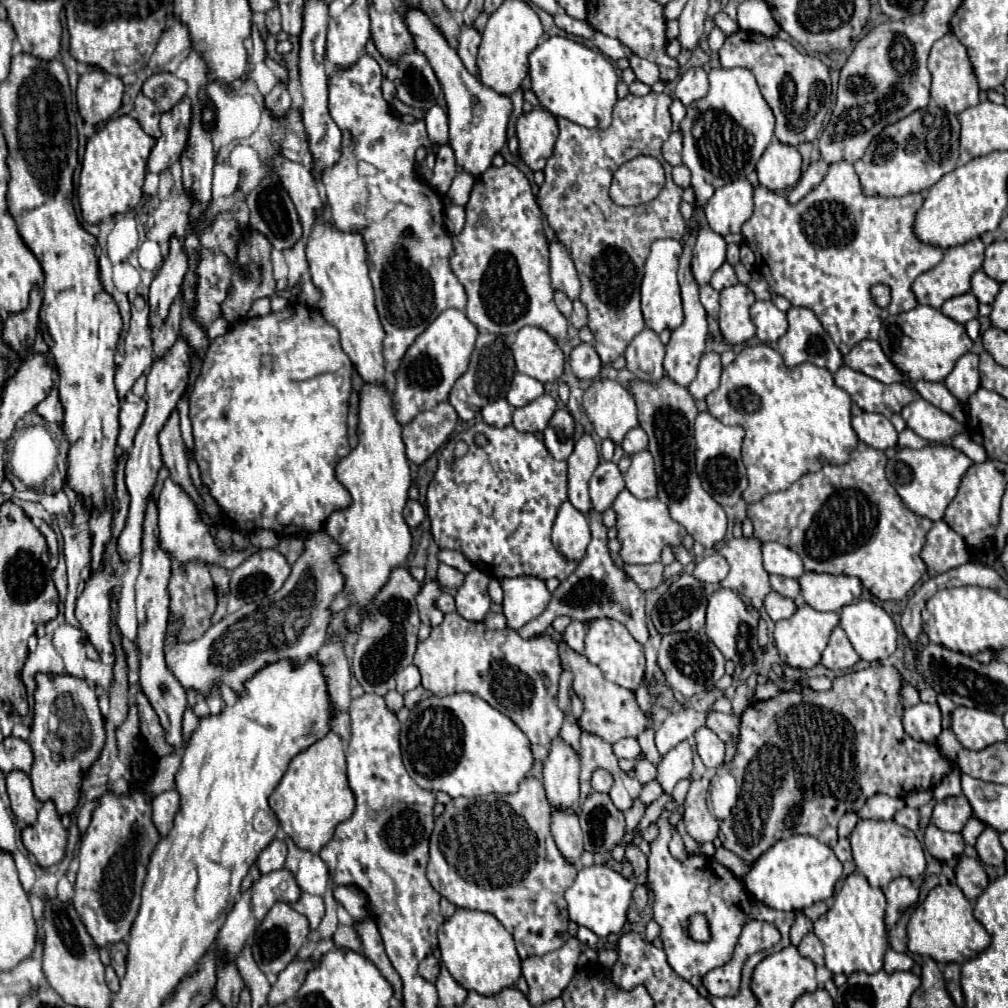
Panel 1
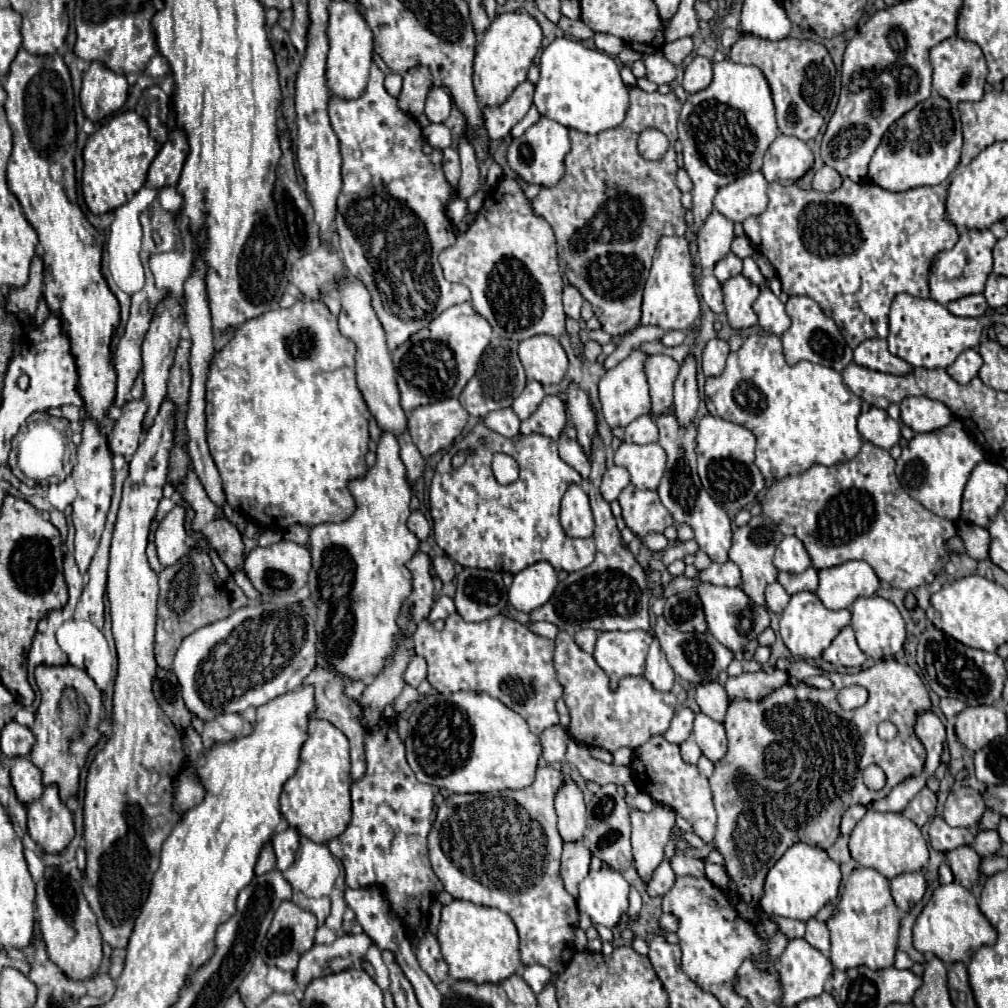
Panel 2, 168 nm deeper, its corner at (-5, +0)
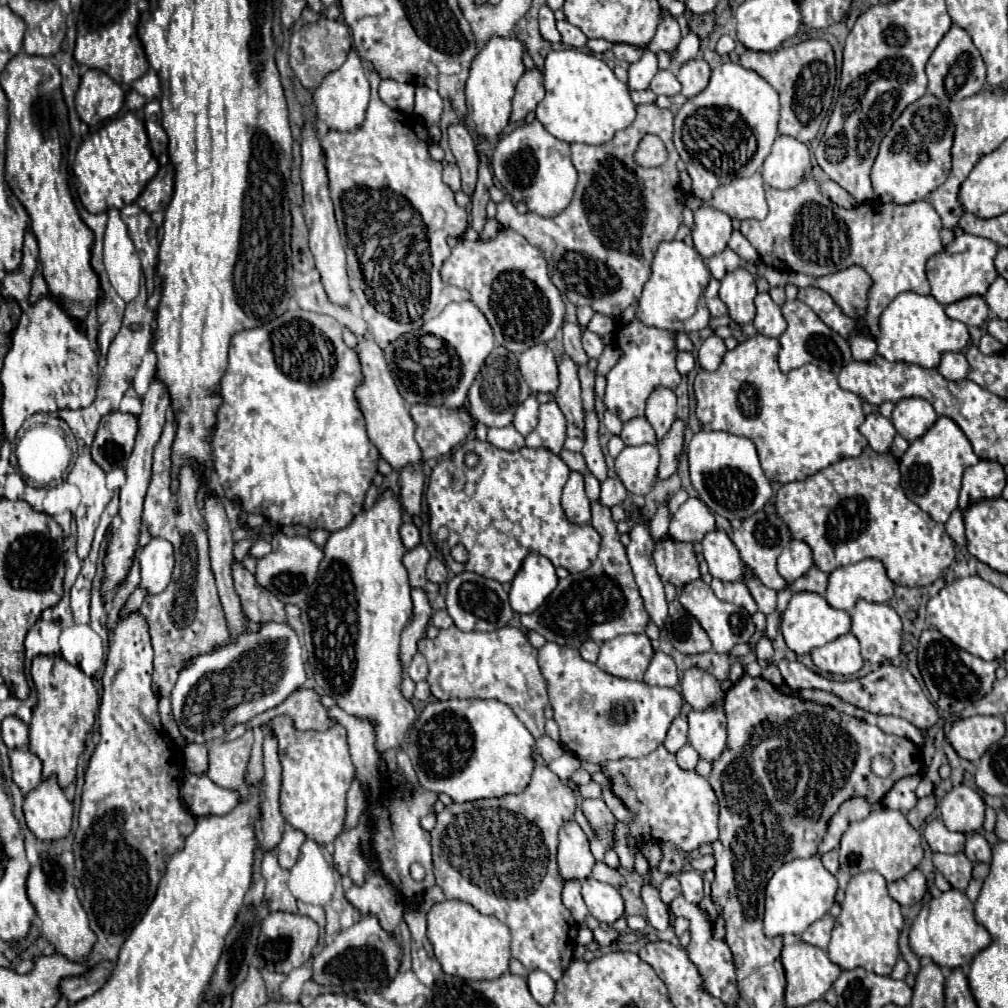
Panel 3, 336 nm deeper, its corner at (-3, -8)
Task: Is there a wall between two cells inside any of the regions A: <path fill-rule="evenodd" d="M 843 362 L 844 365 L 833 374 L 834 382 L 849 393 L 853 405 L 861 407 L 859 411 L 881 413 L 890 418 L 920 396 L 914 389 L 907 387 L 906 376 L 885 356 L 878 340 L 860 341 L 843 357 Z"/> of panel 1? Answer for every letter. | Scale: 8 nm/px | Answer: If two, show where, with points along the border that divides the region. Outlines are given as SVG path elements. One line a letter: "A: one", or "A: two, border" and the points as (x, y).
A: two, border (844, 363), (846, 366), (860, 370), (881, 382), (902, 381), (904, 383)

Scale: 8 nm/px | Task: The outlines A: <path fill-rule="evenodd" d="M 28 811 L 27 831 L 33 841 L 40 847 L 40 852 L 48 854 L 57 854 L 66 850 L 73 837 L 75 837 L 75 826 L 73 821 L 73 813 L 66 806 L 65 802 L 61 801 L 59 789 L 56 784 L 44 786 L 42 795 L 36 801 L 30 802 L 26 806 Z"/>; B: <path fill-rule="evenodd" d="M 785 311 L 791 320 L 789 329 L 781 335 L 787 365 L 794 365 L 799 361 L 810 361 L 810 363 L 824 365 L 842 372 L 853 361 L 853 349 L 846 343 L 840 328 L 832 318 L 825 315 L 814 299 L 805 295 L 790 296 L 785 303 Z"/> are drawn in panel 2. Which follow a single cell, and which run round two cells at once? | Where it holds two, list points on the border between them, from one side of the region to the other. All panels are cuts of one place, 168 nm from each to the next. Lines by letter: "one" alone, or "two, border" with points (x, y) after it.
A: one
B: one

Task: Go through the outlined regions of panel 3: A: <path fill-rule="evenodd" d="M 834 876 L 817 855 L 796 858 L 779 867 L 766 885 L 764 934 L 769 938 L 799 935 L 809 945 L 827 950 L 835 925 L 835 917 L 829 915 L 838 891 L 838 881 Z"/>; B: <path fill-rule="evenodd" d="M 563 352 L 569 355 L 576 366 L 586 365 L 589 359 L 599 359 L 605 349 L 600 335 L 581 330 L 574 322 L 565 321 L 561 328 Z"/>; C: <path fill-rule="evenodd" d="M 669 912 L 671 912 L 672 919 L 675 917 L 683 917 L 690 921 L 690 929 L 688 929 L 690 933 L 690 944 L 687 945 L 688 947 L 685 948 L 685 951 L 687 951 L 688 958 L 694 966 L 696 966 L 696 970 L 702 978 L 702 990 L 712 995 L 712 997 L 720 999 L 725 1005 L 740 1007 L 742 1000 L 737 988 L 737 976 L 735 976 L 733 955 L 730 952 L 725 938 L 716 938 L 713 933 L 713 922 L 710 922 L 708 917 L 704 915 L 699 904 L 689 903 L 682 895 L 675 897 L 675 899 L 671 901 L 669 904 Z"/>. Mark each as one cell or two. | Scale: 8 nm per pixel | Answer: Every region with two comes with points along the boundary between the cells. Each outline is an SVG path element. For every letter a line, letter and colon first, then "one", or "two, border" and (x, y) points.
A: two, border (828, 914), (824, 914), (814, 920), (801, 935)
B: two, border (583, 330), (580, 342), (585, 354), (589, 358)
C: one

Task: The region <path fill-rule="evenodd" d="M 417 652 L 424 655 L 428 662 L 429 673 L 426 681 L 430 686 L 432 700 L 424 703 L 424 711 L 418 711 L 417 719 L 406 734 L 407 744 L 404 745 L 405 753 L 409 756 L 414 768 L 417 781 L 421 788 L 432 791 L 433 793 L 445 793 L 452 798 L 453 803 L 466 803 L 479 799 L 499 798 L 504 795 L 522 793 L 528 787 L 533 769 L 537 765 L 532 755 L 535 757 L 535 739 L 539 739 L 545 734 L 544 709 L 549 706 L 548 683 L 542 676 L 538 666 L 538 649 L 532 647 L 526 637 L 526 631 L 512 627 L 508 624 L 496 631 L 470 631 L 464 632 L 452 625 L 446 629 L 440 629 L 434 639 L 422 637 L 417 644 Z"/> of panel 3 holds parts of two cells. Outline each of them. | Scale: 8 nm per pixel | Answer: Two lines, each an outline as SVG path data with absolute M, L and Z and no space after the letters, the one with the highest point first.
M508 624L496 631L464 632L452 625L440 629L434 639L422 637L417 652L428 662L426 681L432 699L494 699L505 703L524 723L532 737L539 739L545 734L544 709L549 706L548 683L538 666L538 649L532 647L526 631Z
M455 698L446 701L432 699L422 707L424 711L418 711L417 719L406 734L407 744L404 745L421 788L437 794L445 793L453 803L499 798L525 791L537 765L537 761L532 759L532 755L535 757L535 737L508 705L494 699Z

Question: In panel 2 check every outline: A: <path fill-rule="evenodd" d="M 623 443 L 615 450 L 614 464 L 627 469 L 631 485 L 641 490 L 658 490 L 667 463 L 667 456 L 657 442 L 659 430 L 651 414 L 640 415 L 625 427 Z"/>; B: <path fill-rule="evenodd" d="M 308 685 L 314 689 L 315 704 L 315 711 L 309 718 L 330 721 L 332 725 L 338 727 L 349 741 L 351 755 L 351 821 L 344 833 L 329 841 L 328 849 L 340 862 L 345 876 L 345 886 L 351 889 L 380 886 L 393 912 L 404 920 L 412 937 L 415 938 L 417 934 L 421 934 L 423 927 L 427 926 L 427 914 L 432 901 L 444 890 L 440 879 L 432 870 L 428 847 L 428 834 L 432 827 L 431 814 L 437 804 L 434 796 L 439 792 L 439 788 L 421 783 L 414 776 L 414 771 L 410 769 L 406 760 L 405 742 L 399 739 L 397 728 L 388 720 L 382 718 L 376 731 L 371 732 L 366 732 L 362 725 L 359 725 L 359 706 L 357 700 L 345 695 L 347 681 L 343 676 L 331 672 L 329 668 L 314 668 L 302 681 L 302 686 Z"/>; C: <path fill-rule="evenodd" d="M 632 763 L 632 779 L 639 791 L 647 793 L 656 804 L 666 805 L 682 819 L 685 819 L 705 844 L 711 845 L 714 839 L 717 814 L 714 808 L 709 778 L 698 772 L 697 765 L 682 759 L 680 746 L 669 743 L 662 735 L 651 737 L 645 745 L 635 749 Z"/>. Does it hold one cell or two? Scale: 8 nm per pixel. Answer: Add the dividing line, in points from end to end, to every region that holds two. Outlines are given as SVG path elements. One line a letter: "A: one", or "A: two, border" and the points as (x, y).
A: two, border (623, 442), (635, 442), (638, 444), (656, 442)
B: two, border (366, 732), (364, 735), (365, 773), (360, 779), (352, 783)
C: one

